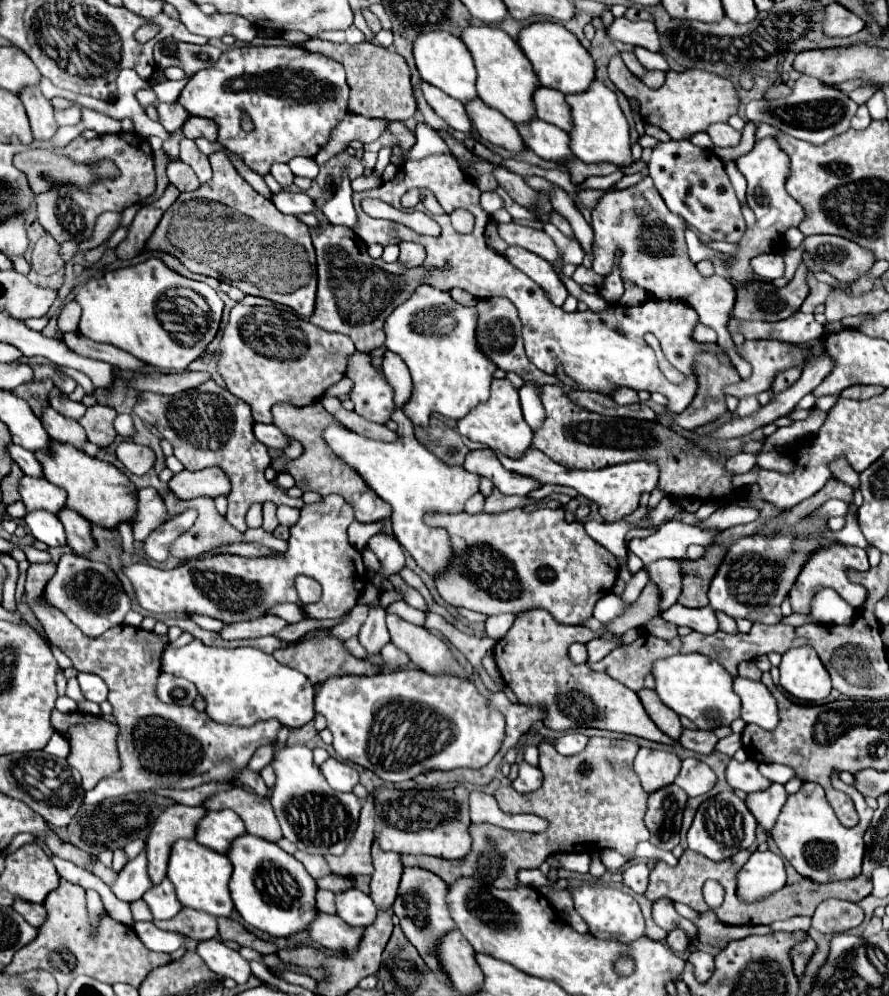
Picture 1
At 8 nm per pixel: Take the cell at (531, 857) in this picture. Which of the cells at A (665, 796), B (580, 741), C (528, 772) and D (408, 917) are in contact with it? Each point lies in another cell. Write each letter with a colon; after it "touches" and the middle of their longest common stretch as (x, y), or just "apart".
A: touches (643, 818)
B: touches (563, 754)
C: touches (533, 790)
D: touches (430, 872)

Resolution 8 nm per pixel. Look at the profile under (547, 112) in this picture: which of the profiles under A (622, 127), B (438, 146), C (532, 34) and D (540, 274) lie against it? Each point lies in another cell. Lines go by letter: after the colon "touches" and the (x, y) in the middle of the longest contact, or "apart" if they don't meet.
A: touches (571, 113)
B: apart
C: touches (553, 89)
D: apart

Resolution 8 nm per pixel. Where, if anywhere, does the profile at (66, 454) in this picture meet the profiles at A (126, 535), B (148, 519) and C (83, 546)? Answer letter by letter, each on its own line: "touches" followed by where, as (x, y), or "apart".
A: touches (123, 522)
B: touches (137, 507)
C: touches (79, 514)

